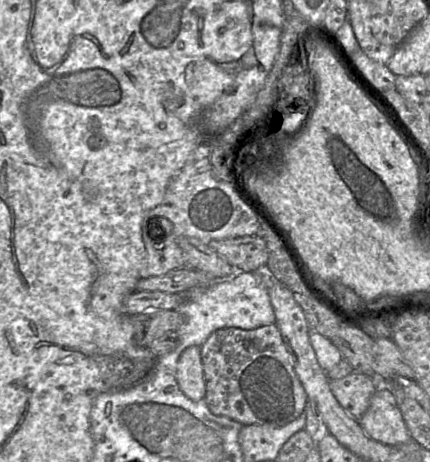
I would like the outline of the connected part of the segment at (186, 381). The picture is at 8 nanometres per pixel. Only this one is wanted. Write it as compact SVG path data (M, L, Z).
M190 346L180 355L176 380L181 391L192 401L200 401L206 395L206 383L201 359L201 346Z

